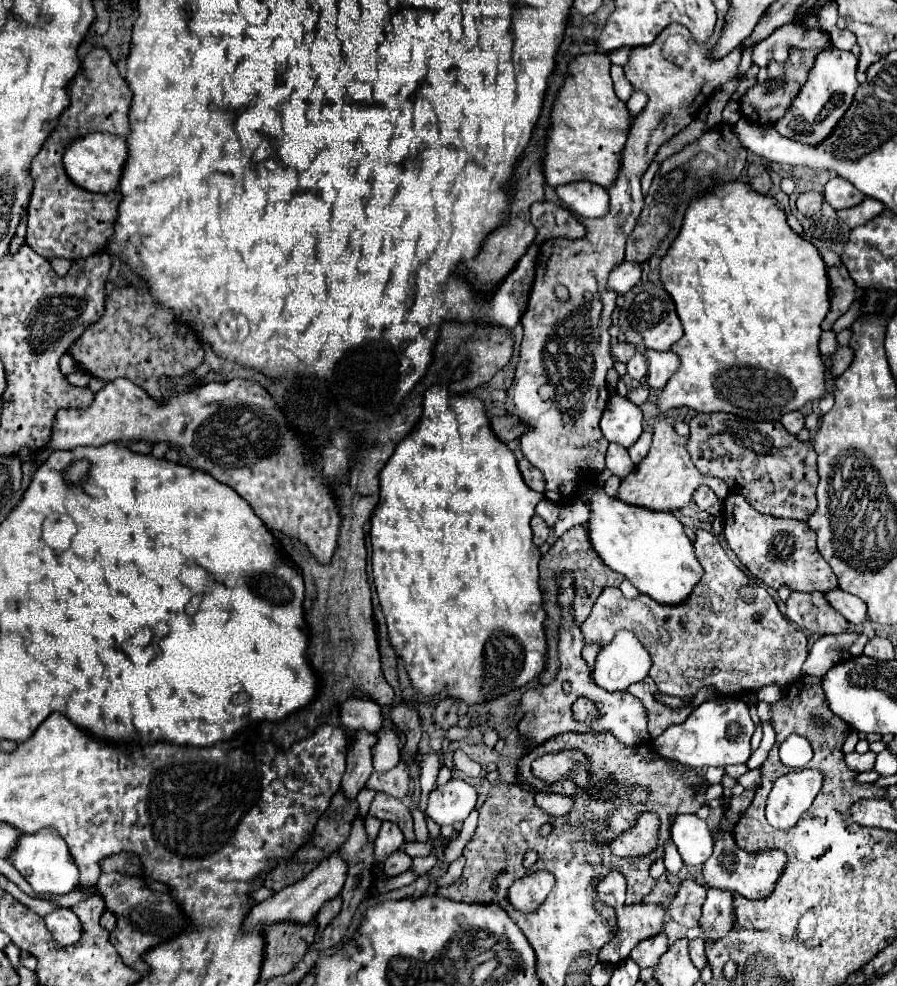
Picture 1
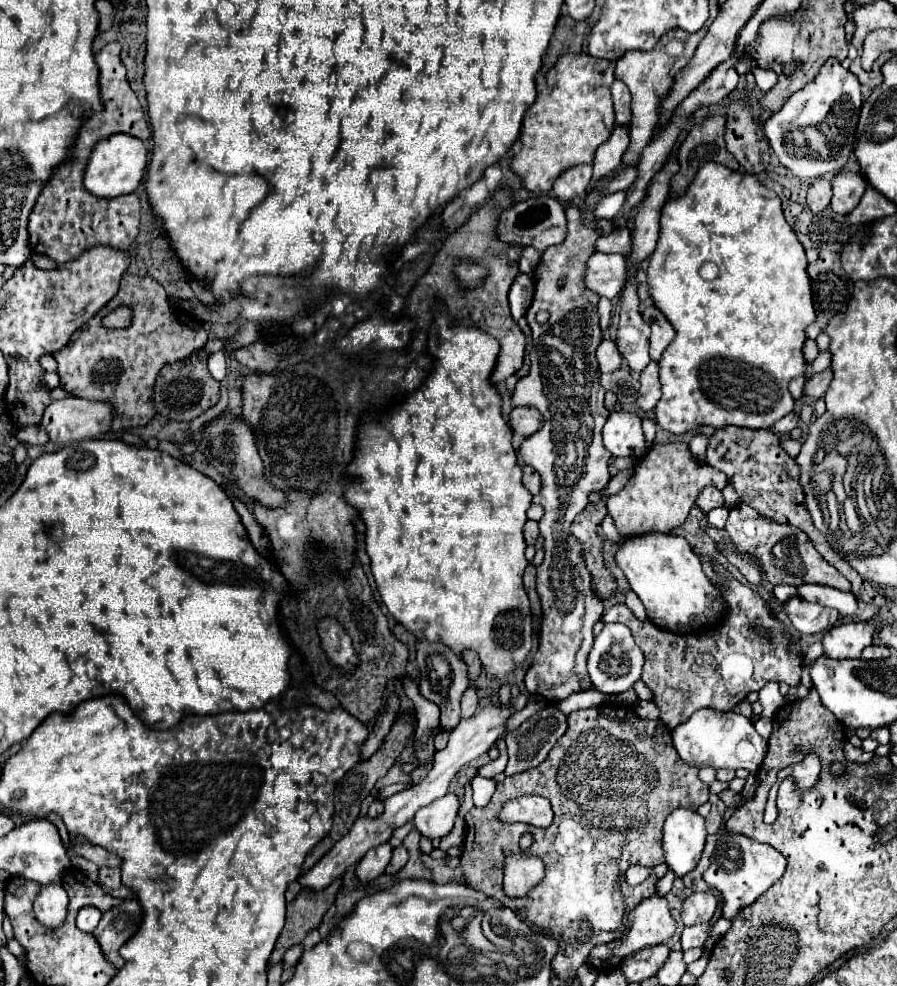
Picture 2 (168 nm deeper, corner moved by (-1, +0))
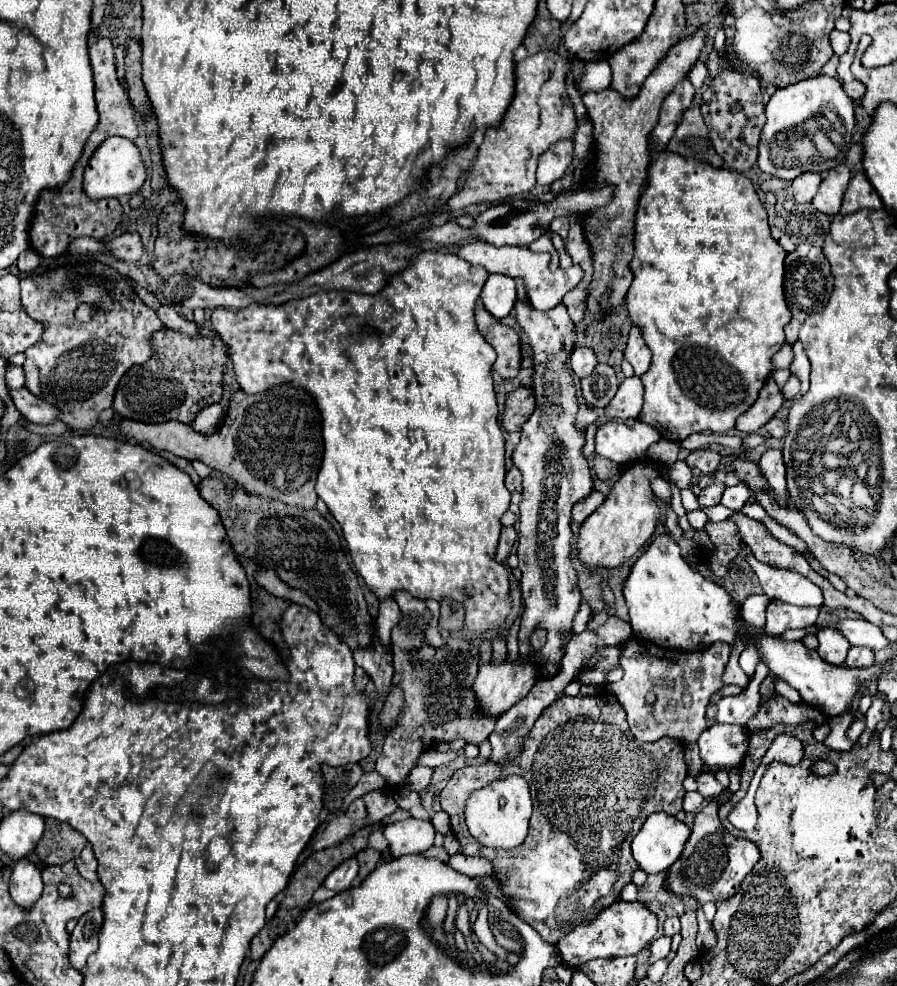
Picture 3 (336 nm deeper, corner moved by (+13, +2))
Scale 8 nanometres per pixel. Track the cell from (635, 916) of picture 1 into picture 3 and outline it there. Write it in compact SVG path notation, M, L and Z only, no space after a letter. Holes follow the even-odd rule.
M616 902L608 906L598 918L590 920L588 924L580 924L576 930L560 938L558 950L566 966L580 968L588 960L594 958L614 958L614 956L632 956L638 954L658 932L658 918L654 912L646 908L642 902Z

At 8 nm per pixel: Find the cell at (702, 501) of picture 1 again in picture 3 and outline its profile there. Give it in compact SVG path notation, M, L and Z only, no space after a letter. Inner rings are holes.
M714 480L708 488L700 490L700 494L698 494L698 504L700 504L702 508L710 508L710 506L720 504L720 496L722 496L724 488L726 488L726 486L724 486L724 482Z

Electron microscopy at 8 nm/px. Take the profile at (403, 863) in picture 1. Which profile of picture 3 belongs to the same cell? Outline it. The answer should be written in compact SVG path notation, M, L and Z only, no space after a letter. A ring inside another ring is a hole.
M364 848L358 852L358 860L360 860L360 876L366 878L372 872L372 868L376 868L380 864L382 852L378 852L374 848Z

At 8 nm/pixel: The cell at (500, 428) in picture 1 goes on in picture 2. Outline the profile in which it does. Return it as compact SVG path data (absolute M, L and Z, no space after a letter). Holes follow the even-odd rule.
M532 406L514 408L510 414L510 426L512 426L514 434L528 438L542 426L542 414L538 408L532 408Z

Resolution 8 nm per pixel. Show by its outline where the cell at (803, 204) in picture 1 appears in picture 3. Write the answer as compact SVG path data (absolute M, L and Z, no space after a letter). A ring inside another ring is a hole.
M804 172L798 178L794 178L794 182L792 182L794 200L796 202L812 202L820 182L822 182L820 174L814 174L814 172Z

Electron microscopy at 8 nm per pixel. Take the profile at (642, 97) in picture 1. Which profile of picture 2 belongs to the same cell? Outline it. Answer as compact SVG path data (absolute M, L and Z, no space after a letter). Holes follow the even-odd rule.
M620 128L622 132L612 132L606 140L606 144L598 146L596 154L594 154L594 182L598 182L598 178L610 174L612 170L616 170L622 162L622 154L626 152L628 144L630 144L630 136L626 132L626 128Z

